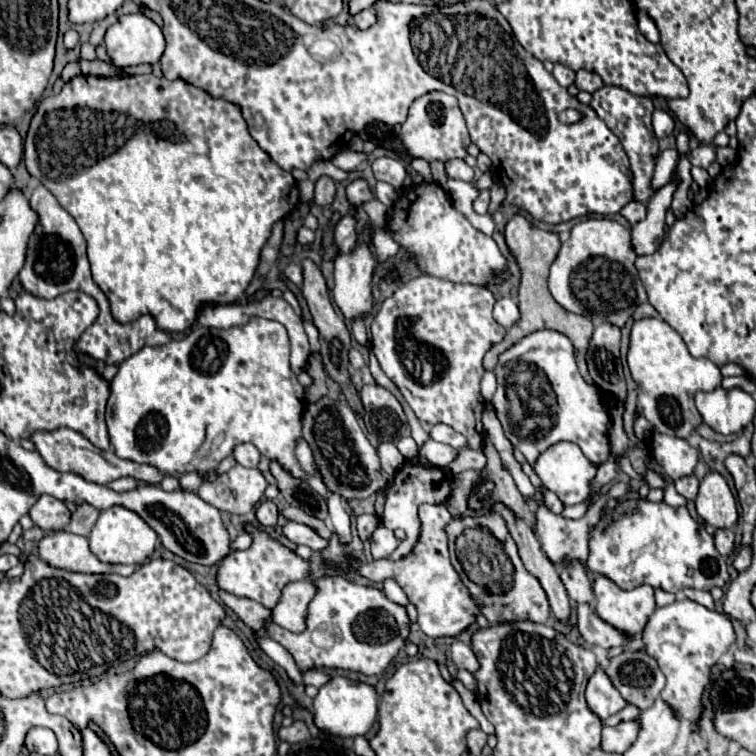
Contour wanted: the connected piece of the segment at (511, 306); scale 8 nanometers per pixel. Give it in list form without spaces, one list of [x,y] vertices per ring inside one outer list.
[[[500,298],[496,304],[494,304],[494,320],[498,324],[502,324],[504,328],[510,328],[518,322],[520,318],[520,312],[518,312],[518,306],[516,302],[512,302],[510,298]]]

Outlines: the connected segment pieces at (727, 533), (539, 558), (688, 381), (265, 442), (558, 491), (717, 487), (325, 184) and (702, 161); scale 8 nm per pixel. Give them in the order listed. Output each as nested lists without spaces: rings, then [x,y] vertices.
[[[718,530],[714,536],[716,550],[726,558],[734,552],[734,532],[732,530]]]
[[[498,504],[494,506],[494,510],[504,518],[510,536],[514,538],[520,558],[526,566],[526,570],[540,582],[540,586],[544,588],[550,608],[552,608],[552,616],[568,626],[570,620],[570,600],[566,594],[566,588],[560,580],[558,568],[554,564],[550,564],[550,560],[546,558],[546,554],[542,552],[542,546],[538,544],[534,532],[530,530],[528,522],[524,520],[514,520],[514,516],[510,516],[510,512],[506,512],[506,508],[498,508]]]
[[[662,318],[638,320],[632,326],[628,366],[634,382],[638,384],[638,410],[652,424],[658,434],[676,438],[690,438],[702,424],[702,416],[694,406],[694,394],[698,390],[714,390],[722,382],[720,368],[708,358],[694,358],[684,340]]]
[[[252,318],[248,324],[244,326],[236,326],[236,328],[228,328],[228,330],[218,330],[218,328],[204,328],[204,326],[194,326],[184,338],[180,340],[170,340],[168,344],[162,346],[146,346],[140,352],[136,352],[134,356],[130,356],[128,360],[124,360],[118,366],[118,372],[114,376],[114,380],[110,382],[110,398],[106,404],[106,426],[108,426],[108,436],[112,442],[112,448],[116,452],[118,458],[124,460],[132,460],[138,464],[150,464],[154,468],[158,468],[164,474],[174,474],[174,472],[208,472],[214,470],[224,458],[228,458],[232,454],[232,450],[238,444],[244,442],[252,442],[262,456],[266,456],[268,460],[276,460],[282,468],[288,470],[288,474],[292,478],[304,480],[308,482],[314,491],[327,499],[327,488],[320,478],[314,478],[310,474],[306,474],[296,458],[296,442],[300,438],[300,430],[302,430],[302,410],[304,410],[304,386],[298,382],[296,374],[290,372],[290,362],[288,362],[288,354],[290,354],[290,344],[288,344],[288,336],[286,336],[286,328],[282,328],[282,324],[274,322],[274,320],[262,320],[262,318]]]
[[[558,442],[558,444],[550,446],[546,452],[540,454],[534,470],[540,476],[542,484],[548,490],[552,490],[564,506],[582,504],[584,500],[588,500],[592,496],[592,480],[596,476],[596,466],[582,454],[578,444],[574,444],[574,442]]]
[[[708,472],[696,496],[696,512],[698,516],[714,526],[714,528],[734,528],[738,522],[736,500],[726,484],[726,480],[718,472]]]
[[[322,176],[322,178],[318,178],[318,182],[316,182],[316,192],[314,192],[314,202],[316,204],[326,204],[326,202],[332,202],[332,198],[334,198],[334,180],[332,178],[328,178],[328,176]]]
[[[700,144],[696,146],[694,150],[688,152],[688,160],[692,166],[700,166],[700,168],[708,168],[714,160],[716,160],[716,154],[714,154],[714,148],[708,146],[708,144]]]

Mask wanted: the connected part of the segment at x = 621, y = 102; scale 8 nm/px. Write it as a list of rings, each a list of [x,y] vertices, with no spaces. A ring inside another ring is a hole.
[[[602,86],[598,92],[592,94],[590,108],[618,136],[624,152],[628,154],[630,170],[632,170],[634,200],[636,202],[648,202],[648,198],[654,194],[650,180],[652,180],[654,162],[656,162],[656,156],[658,156],[658,138],[654,136],[654,130],[652,130],[652,112],[654,112],[652,100],[646,100],[642,96],[630,96],[630,92],[626,92],[622,88]]]

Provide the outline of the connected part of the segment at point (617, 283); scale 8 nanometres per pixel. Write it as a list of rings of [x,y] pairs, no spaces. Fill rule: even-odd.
[[[610,218],[582,220],[570,230],[570,238],[550,266],[550,294],[566,312],[586,316],[594,326],[610,322],[622,328],[634,308],[646,300],[646,290],[634,266],[636,258],[628,228]]]

